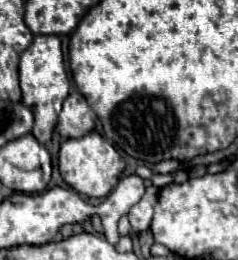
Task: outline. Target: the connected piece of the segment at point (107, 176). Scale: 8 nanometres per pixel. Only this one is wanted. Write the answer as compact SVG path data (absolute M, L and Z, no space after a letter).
M89 132L83 138L65 140L59 150L59 172L63 180L79 194L85 194L89 198L105 198L119 182L125 168L125 160L119 156L119 152L113 148L109 140L105 140L97 132Z

